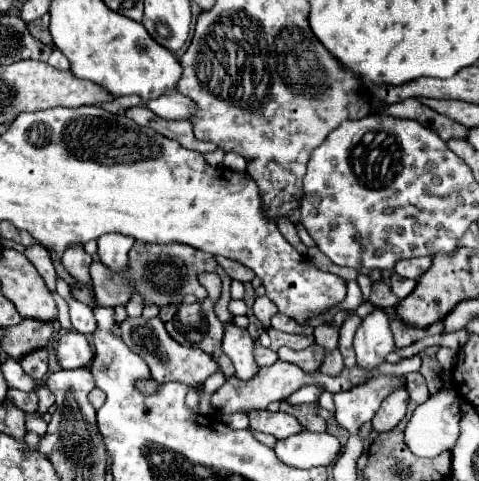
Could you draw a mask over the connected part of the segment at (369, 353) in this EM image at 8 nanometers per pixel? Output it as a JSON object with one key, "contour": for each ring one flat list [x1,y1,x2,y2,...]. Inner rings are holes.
{"contour":[[373,309,361,321,353,345,357,353,357,363,365,371,373,371,385,361,385,355,395,349,395,341,389,329,389,319,383,309]]}

